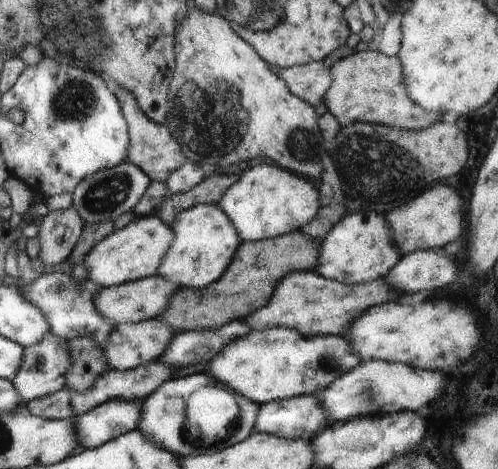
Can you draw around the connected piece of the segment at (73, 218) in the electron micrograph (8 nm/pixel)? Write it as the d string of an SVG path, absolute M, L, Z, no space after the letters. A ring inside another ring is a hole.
M74 206L62 212L49 212L39 226L40 250L38 258L48 269L68 261L80 240L85 225Z

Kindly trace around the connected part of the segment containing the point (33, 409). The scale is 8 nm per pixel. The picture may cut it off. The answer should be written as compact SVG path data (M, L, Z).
M67 387L58 390L57 393L48 394L42 398L34 398L26 402L25 411L36 417L50 420L64 420L74 416L72 404L70 404L70 391Z

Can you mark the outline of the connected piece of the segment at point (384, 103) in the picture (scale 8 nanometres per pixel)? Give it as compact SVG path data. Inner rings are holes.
M379 51L354 52L332 64L332 84L328 94L324 94L324 108L330 111L341 127L352 122L368 122L382 126L398 126L420 130L428 128L440 114L424 112L416 104L412 104L406 96L407 90L402 86L402 64L398 56L387 56Z

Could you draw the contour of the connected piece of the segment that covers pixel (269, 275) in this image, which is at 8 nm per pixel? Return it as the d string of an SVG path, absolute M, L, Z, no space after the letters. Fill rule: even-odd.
M301 231L261 241L245 241L220 281L213 282L202 290L178 290L169 310L160 318L174 326L177 333L218 330L230 322L245 319L254 314L254 310L270 304L283 278L296 272L314 273L318 270L322 258L322 241L320 238L310 238Z

